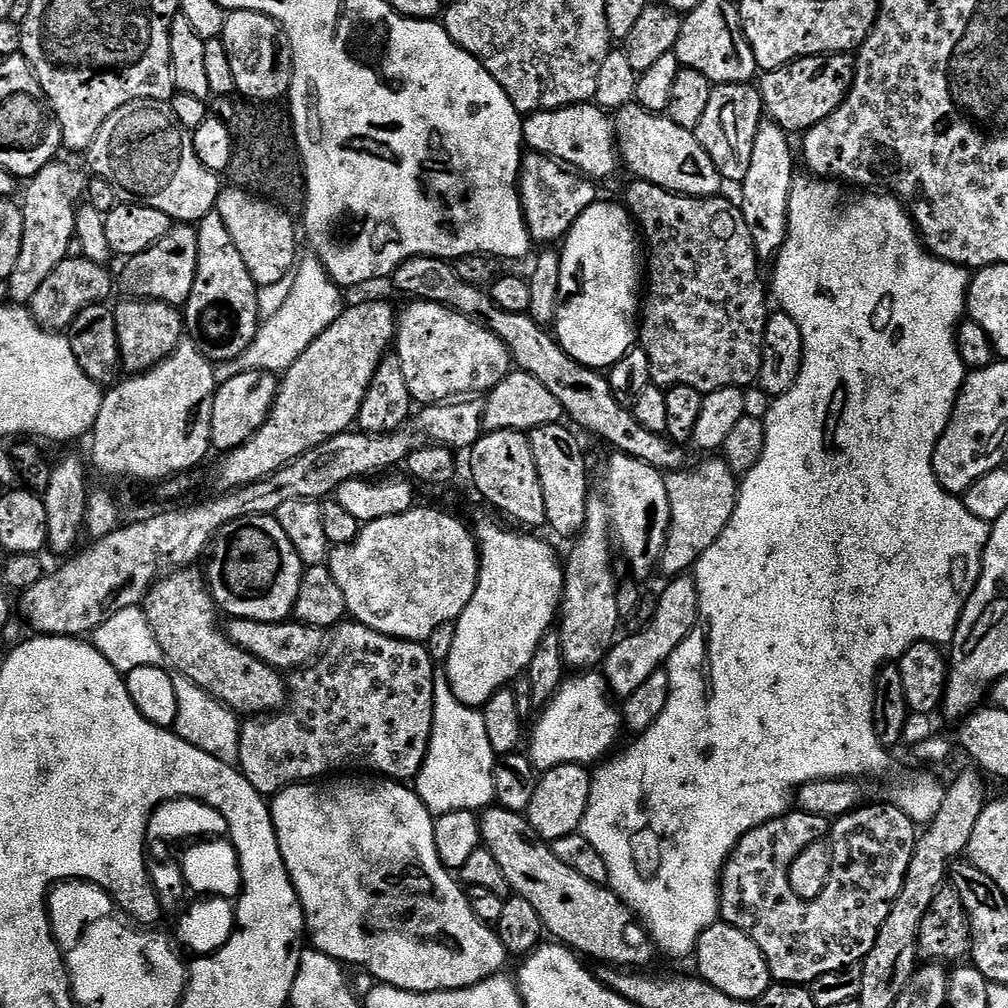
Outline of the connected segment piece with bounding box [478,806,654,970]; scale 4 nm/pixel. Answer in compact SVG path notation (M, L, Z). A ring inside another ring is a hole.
M489 806L483 809L478 821L483 847L497 860L511 891L530 902L530 906L534 906L543 931L547 935L549 932L553 941L571 948L573 952L589 961L601 960L601 965L604 966L615 966L620 970L644 970L649 967L647 964L652 960L654 945L648 933L644 931L643 923L616 897L611 887L590 882L590 878L582 878L578 870L570 870L566 862L558 862L547 843L533 839L527 819L521 813L508 812L499 806Z

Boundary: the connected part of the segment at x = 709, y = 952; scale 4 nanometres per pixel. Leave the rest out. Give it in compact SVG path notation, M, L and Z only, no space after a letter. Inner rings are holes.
M723 922L712 924L698 938L695 960L696 968L700 971L697 972L699 979L735 1000L759 1001L760 995L773 983L764 956L755 942L742 930Z

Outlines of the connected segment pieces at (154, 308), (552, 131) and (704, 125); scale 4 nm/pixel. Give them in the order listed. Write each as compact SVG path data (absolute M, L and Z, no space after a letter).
M124 298L121 301L121 304L115 305L114 308L117 346L120 351L119 367L128 374L148 372L162 363L179 346L185 335L186 329L181 309L157 300Z
M592 102L568 104L564 108L551 108L523 117L524 143L531 151L541 152L552 160L601 182L618 168L616 134L612 131L610 116L605 109Z
M751 83L718 84L713 87L710 102L706 102L706 114L702 114L702 122L698 122L694 131L725 181L743 182L746 178L746 170L750 170L750 154L754 150L754 134L758 134L764 115L759 87Z

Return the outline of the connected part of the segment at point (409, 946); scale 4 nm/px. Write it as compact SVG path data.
M340 774L335 778L321 779L319 782L291 784L271 797L270 811L284 865L292 878L292 885L300 896L300 905L304 908L306 932L310 937L311 947L317 952L325 952L344 966L357 964L358 967L365 968L370 975L377 976L380 984L391 984L403 992L451 992L454 988L469 988L505 971L504 963L510 960L510 954L496 937L495 931L472 912L472 903L465 889L438 858L434 846L433 813L428 811L428 807L407 783L377 778L372 774Z

